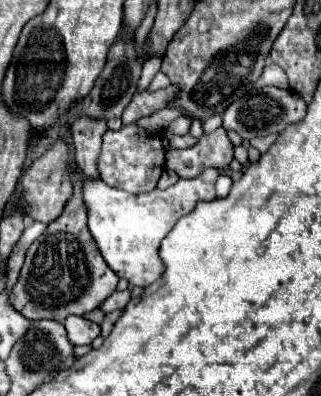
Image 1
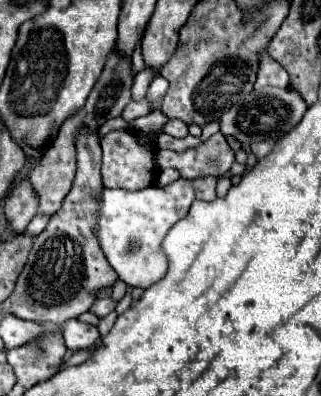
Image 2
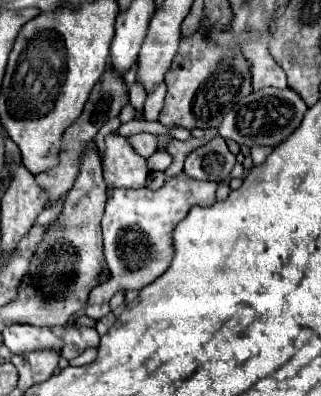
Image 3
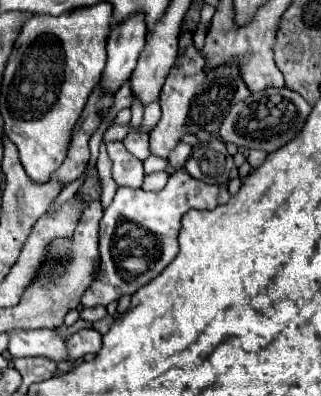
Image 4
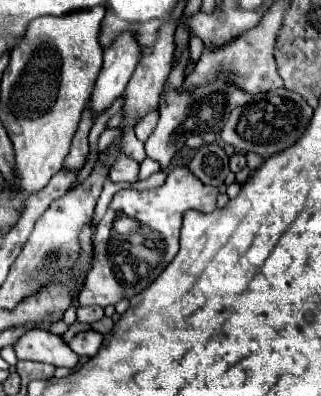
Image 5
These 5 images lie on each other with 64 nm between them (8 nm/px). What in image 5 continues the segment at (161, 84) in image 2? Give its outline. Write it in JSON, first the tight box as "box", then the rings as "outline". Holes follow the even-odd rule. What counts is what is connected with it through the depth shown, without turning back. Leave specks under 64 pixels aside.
{"box":[136,110,160,140],"outline":[[[150,110],[150,112],[136,124],[136,136],[138,136],[140,140],[146,140],[146,138],[152,134],[152,130],[156,128],[158,118],[160,118],[158,110]]]}

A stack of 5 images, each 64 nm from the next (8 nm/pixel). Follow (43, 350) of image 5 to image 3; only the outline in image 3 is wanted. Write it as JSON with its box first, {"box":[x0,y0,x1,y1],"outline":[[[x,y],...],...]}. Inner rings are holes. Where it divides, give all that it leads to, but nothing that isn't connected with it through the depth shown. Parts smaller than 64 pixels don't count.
{"box":[2,324,60,354],"outline":[[[8,324],[2,330],[4,344],[10,348],[12,354],[16,352],[30,352],[32,348],[56,348],[60,350],[60,338],[50,328],[36,328],[30,324]]]}

